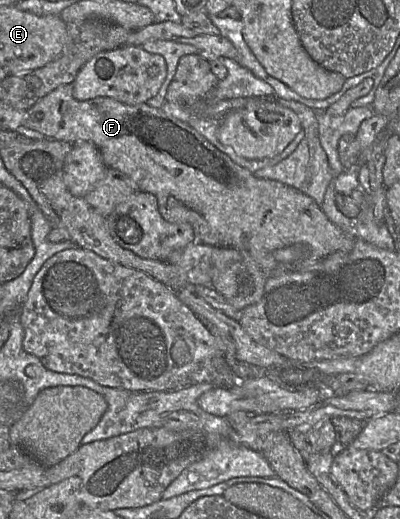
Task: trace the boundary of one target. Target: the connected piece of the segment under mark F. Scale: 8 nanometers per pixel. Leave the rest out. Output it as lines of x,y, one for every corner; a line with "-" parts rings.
63,84
43,98
39,99
29,110
27,110
22,125
40,133
47,139
55,139
69,143
93,143
99,150
106,167
118,170
124,174
131,181
136,190
151,193
157,198
159,211
166,221
170,223
190,224
195,231
198,242
215,247
213,250
213,276
211,286
225,298
227,303
241,312
246,307
257,303
262,298
265,283
278,265
276,260
277,251
292,245
301,245
306,247
316,260
320,261
328,255
338,251
349,252
354,246
355,237
350,232
343,231
333,224
327,218
321,206
318,205
311,197
281,182
257,178
249,170
239,166
226,154
219,151
187,122
183,122
177,118
167,115
161,110
161,108
151,107
147,103
127,105
110,97
97,97
87,101
78,101
73,97
73,84

